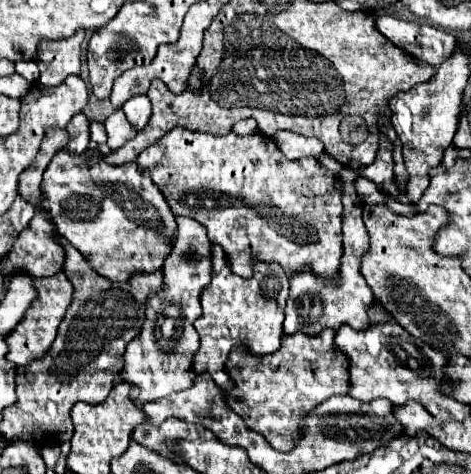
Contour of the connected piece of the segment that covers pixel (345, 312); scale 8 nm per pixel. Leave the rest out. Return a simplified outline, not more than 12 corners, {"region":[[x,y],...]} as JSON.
{"region":[[341,170],[339,278],[309,266],[289,280],[285,334],[369,328],[373,292],[361,278],[369,236],[355,170]]}

